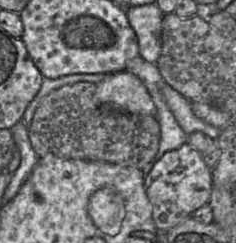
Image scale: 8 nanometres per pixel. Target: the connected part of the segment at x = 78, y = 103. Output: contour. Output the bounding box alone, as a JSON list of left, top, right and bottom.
[28,82,161,170]

